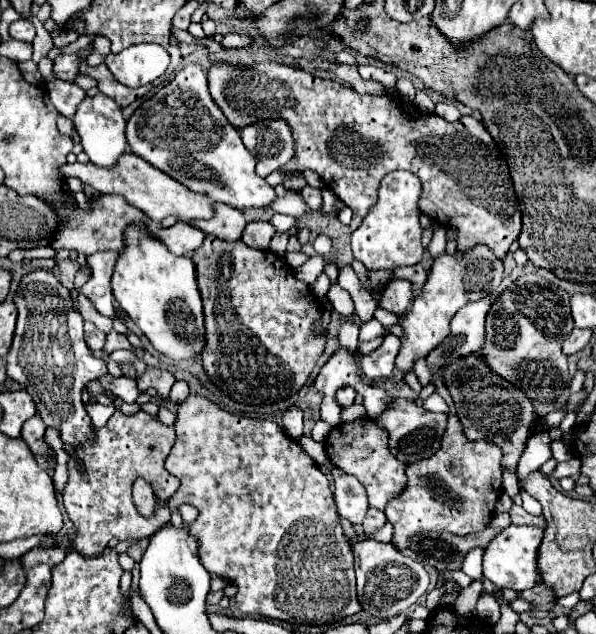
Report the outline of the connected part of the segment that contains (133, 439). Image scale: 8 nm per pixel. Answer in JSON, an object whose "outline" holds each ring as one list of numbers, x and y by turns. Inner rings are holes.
{"outline":[[114,412,104,428,94,430,94,442,80,444,68,460,68,482,62,494,62,504,76,526,74,548,82,556,100,554,112,538,118,540,142,540,152,536,162,524,170,522,168,500,178,490,178,478,164,468,164,460,174,446,174,426,164,426,158,418,138,412,124,416],[78,462,84,464,80,470],[136,478,144,478,152,484,156,496,156,508,150,518,142,516,132,502,132,484]]}

